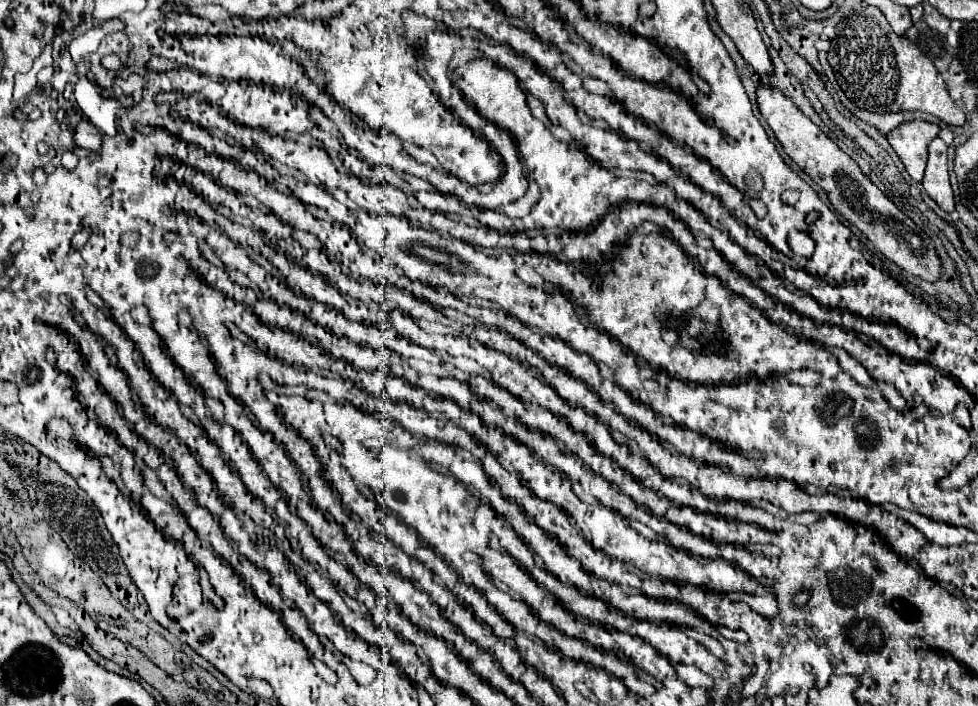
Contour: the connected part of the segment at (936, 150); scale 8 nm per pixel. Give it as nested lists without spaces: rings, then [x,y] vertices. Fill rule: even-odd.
[[[935,138],[929,144],[929,160],[923,178],[925,192],[945,210],[955,210],[955,198],[949,184],[949,166],[947,166],[947,144],[941,138]]]

